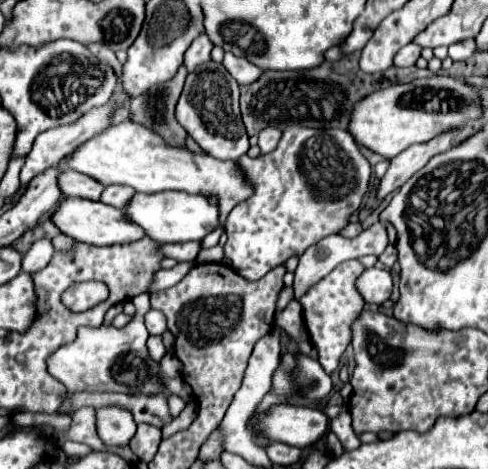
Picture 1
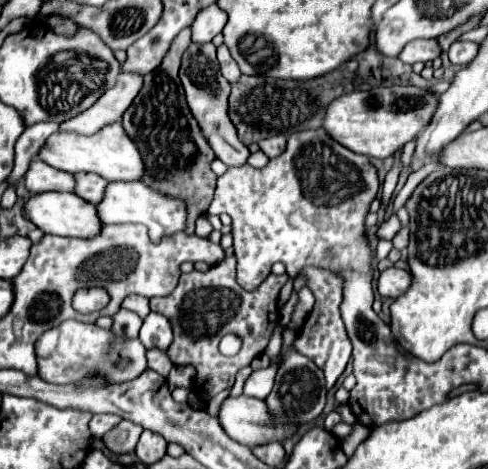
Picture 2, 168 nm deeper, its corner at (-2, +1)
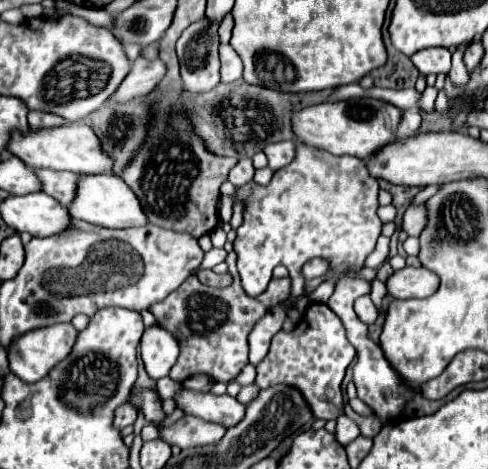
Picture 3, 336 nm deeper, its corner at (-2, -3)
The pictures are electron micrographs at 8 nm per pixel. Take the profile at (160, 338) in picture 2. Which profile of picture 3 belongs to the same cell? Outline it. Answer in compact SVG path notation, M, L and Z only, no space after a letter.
M151 325L141 337L141 357L149 377L161 379L169 375L171 367L175 365L179 357L179 345L167 329Z

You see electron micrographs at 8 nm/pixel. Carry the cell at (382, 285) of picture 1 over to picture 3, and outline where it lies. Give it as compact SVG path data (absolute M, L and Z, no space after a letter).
M405 267L395 271L387 279L385 287L387 287L387 293L395 299L429 297L439 287L439 279L435 273L423 267Z

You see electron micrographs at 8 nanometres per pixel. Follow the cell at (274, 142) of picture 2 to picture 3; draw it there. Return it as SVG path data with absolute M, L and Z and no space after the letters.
M279 141L279 143L269 143L263 147L263 153L269 159L269 169L277 171L285 165L289 165L295 157L295 143L293 141Z

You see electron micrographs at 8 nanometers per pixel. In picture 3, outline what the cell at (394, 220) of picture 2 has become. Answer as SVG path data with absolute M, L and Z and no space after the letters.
M417 205L417 207L409 207L405 213L403 213L403 221L401 221L401 229L407 233L407 235L419 235L423 231L423 225L425 225L425 213L423 213L423 205Z

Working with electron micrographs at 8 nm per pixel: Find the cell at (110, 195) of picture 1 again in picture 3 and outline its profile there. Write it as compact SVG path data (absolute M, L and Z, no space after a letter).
M37 169L35 171L43 183L43 191L55 197L61 205L69 207L75 199L75 183L79 183L79 175L71 171L49 171Z

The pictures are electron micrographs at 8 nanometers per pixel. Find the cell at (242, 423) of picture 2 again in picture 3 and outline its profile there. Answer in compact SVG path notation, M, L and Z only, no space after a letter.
M183 389L175 397L177 405L187 413L211 423L223 423L225 429L239 423L245 415L245 405L231 395L211 395L211 393L197 393Z

